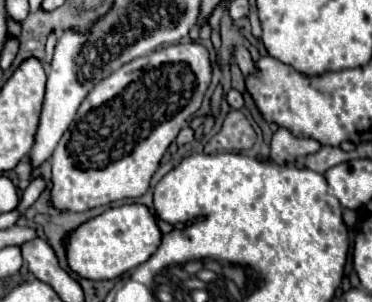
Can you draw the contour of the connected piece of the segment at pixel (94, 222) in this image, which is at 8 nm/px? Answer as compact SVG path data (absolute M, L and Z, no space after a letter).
M125 204L105 210L83 222L65 238L69 268L87 280L111 280L149 260L159 248L161 232L155 216L143 204Z

